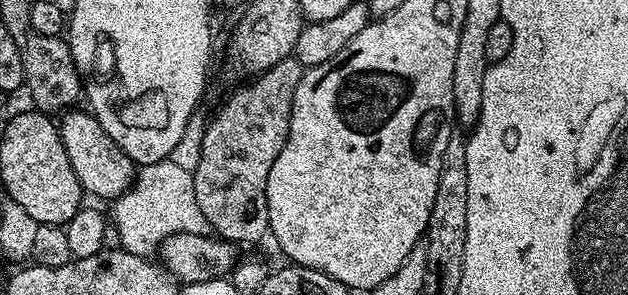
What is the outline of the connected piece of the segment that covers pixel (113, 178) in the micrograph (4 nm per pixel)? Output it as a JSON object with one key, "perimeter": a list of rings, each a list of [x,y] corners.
{"perimeter":[[[70,108],[60,115],[59,129],[67,160],[71,160],[71,169],[86,195],[114,200],[127,193],[134,181],[135,163],[107,132],[103,132],[103,124],[99,124],[93,113],[85,108]]]}

